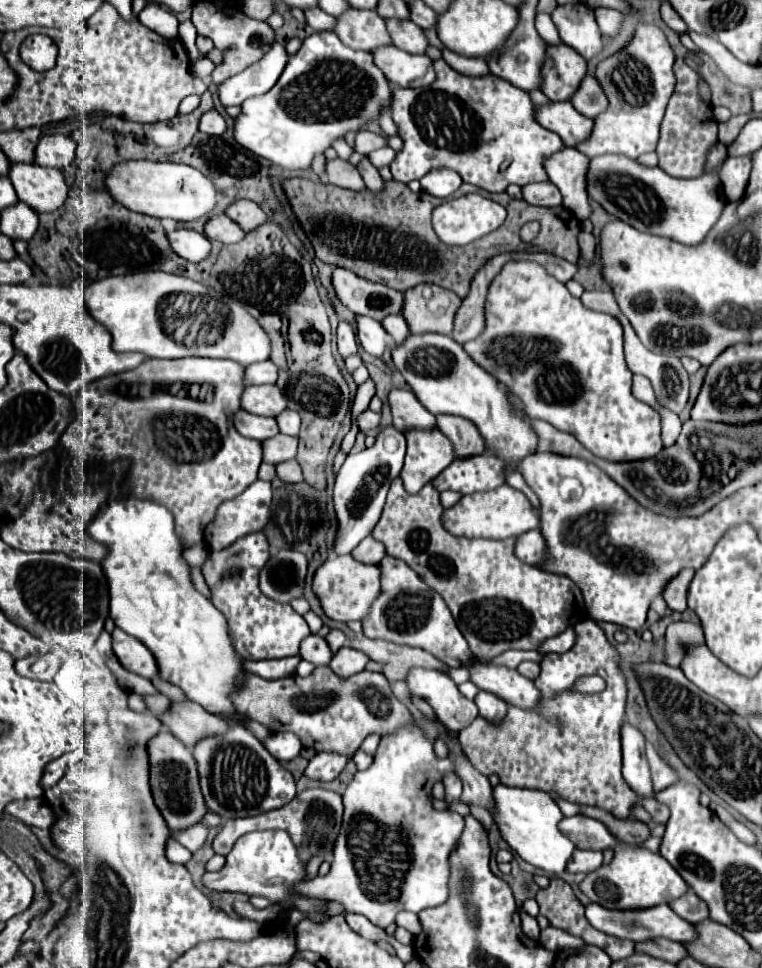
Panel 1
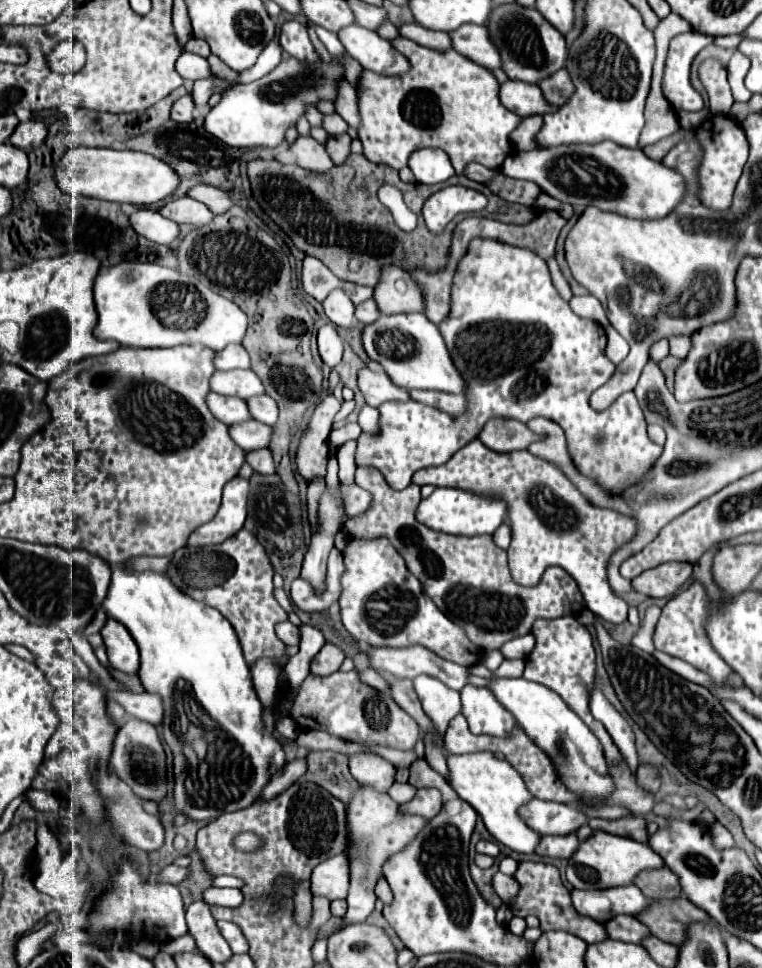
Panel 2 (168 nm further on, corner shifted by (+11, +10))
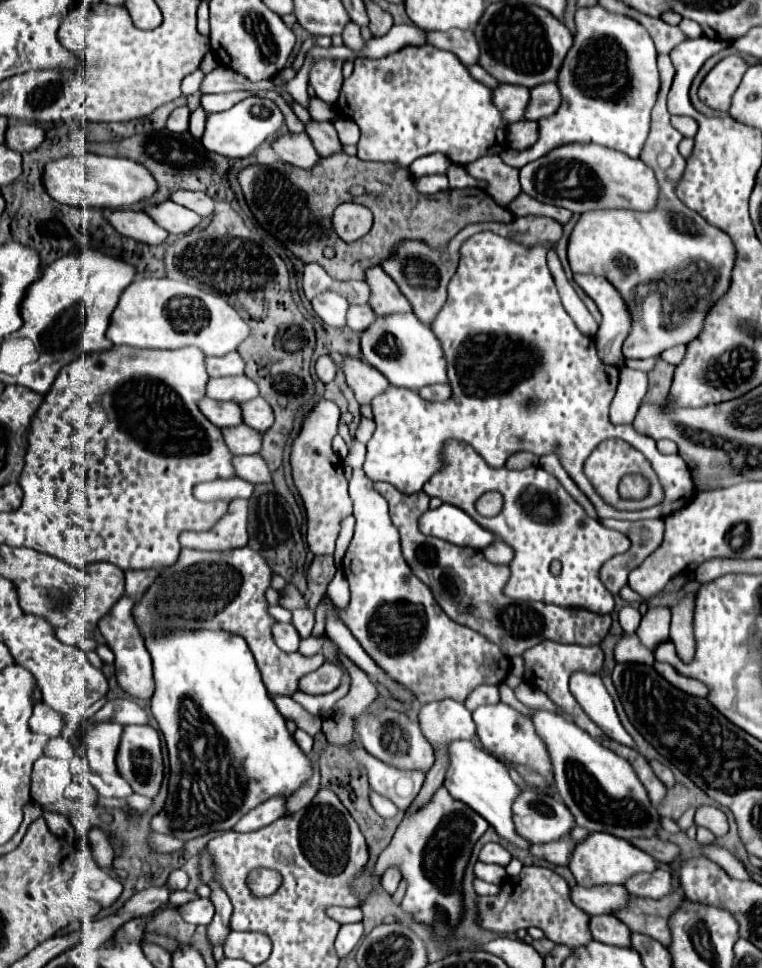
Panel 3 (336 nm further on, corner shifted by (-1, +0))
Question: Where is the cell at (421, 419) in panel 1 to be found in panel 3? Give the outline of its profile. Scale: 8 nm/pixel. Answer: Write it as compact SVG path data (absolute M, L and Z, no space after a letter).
M347 358L343 370L345 370L347 384L353 388L359 404L371 406L373 398L383 394L391 386L389 380L379 370L375 370L373 366L365 364L359 358Z

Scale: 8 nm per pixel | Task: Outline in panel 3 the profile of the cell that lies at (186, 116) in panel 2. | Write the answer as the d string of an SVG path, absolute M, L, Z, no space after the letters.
M183 106L183 108L177 108L171 116L169 116L169 120L167 120L167 128L171 130L171 132L185 132L187 130L187 124L189 124L189 108L187 106Z

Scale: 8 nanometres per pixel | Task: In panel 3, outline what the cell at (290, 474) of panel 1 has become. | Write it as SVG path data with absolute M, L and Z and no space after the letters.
M255 454L255 456L235 456L235 470L237 476L259 484L259 482L271 482L271 470L267 468L267 462Z

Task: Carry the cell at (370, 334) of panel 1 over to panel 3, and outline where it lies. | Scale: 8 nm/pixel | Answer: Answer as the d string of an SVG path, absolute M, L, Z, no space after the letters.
M323 292L311 304L313 304L315 314L325 324L335 326L335 328L343 328L347 324L347 308L349 308L349 302L343 296L339 296L337 292Z

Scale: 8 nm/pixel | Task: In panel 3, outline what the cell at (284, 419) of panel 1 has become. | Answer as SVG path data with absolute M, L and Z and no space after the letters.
M255 398L251 402L241 404L243 410L243 422L259 432L265 432L265 428L269 428L275 420L273 420L273 412L271 406L263 400L263 398Z

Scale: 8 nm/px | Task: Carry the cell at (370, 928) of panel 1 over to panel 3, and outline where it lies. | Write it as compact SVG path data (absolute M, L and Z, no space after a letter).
M333 906L327 910L327 914L337 920L339 924L349 924L349 922L359 922L361 920L361 908L339 908L339 906Z

